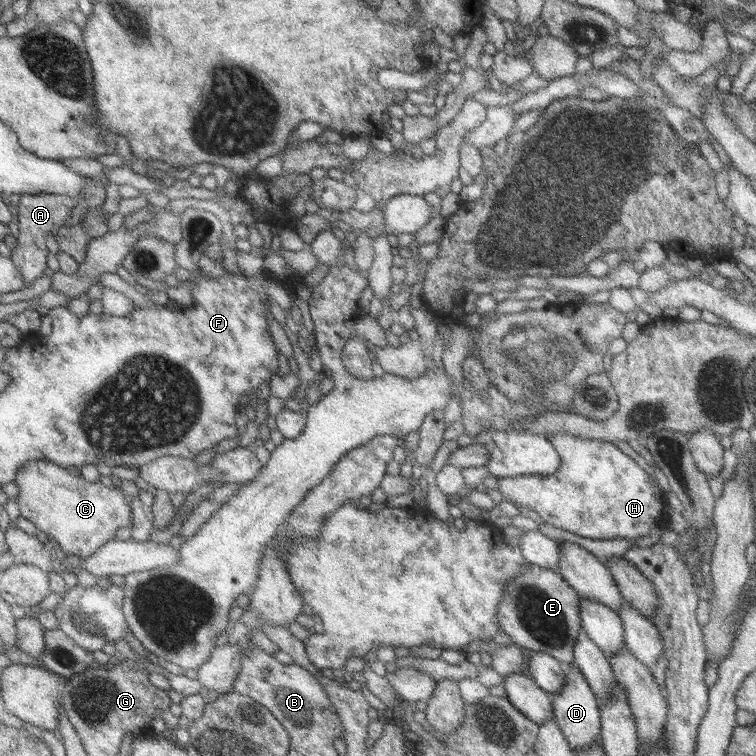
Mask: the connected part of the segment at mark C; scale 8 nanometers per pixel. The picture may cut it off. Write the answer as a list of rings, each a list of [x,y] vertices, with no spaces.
[[[43,459],[27,463],[19,469],[14,484],[19,490],[16,504],[20,516],[45,533],[63,555],[74,554],[81,560],[90,558],[114,540],[119,528],[134,528],[131,503],[120,487],[109,488],[101,481],[87,482],[54,462]]]

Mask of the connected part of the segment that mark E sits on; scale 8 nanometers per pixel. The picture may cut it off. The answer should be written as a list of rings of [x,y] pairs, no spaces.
[[[524,564],[519,575],[508,581],[496,608],[497,625],[515,646],[551,655],[565,667],[571,664],[573,646],[580,631],[580,596],[558,573]]]

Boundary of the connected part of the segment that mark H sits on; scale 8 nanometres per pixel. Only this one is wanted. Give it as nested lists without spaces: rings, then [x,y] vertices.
[[[551,433],[545,439],[551,442],[559,456],[559,468],[549,475],[523,475],[493,480],[491,484],[498,488],[503,500],[535,512],[547,525],[593,540],[638,540],[646,538],[657,527],[657,519],[661,518],[666,505],[664,492],[645,470],[613,443],[577,438],[567,433]]]

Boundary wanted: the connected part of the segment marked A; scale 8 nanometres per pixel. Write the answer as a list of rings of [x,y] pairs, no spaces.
[[[43,194],[43,195],[22,195],[20,198],[20,222],[18,223],[18,237],[16,247],[11,251],[10,256],[19,272],[23,274],[23,280],[27,286],[31,286],[37,278],[41,278],[47,270],[47,236],[56,238],[59,229],[69,224],[69,217],[73,214],[73,209],[78,207],[79,200],[71,198],[71,196],[63,196],[59,194]]]

